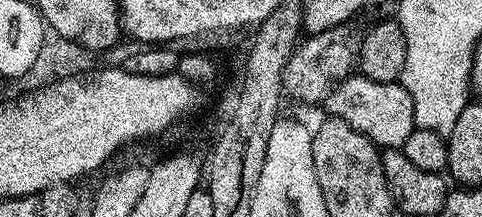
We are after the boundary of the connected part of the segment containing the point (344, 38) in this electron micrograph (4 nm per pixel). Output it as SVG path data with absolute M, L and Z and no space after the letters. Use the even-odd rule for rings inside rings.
M340 25L331 27L326 31L310 33L305 39L302 39L292 52L288 60L284 73L281 76L282 91L301 102L317 105L322 103L330 95L334 86L341 83L346 77L352 75L358 67L361 52L361 34L357 32L354 25Z

